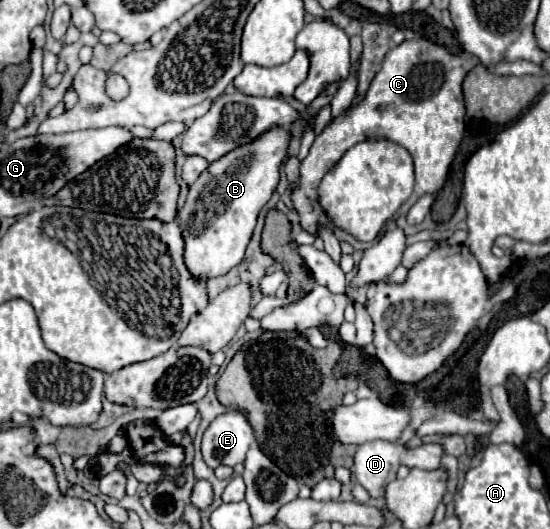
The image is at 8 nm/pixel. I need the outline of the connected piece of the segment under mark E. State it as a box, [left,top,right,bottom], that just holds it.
[202,410,254,468]

